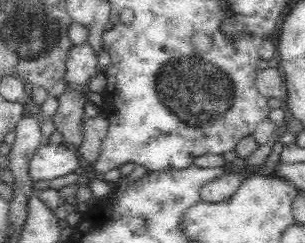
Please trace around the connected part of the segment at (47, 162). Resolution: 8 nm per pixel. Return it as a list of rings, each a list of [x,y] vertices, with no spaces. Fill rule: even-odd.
[[[64,144],[39,146],[33,155],[29,176],[31,181],[52,180],[65,174],[75,174],[79,167],[78,148],[69,148]]]

